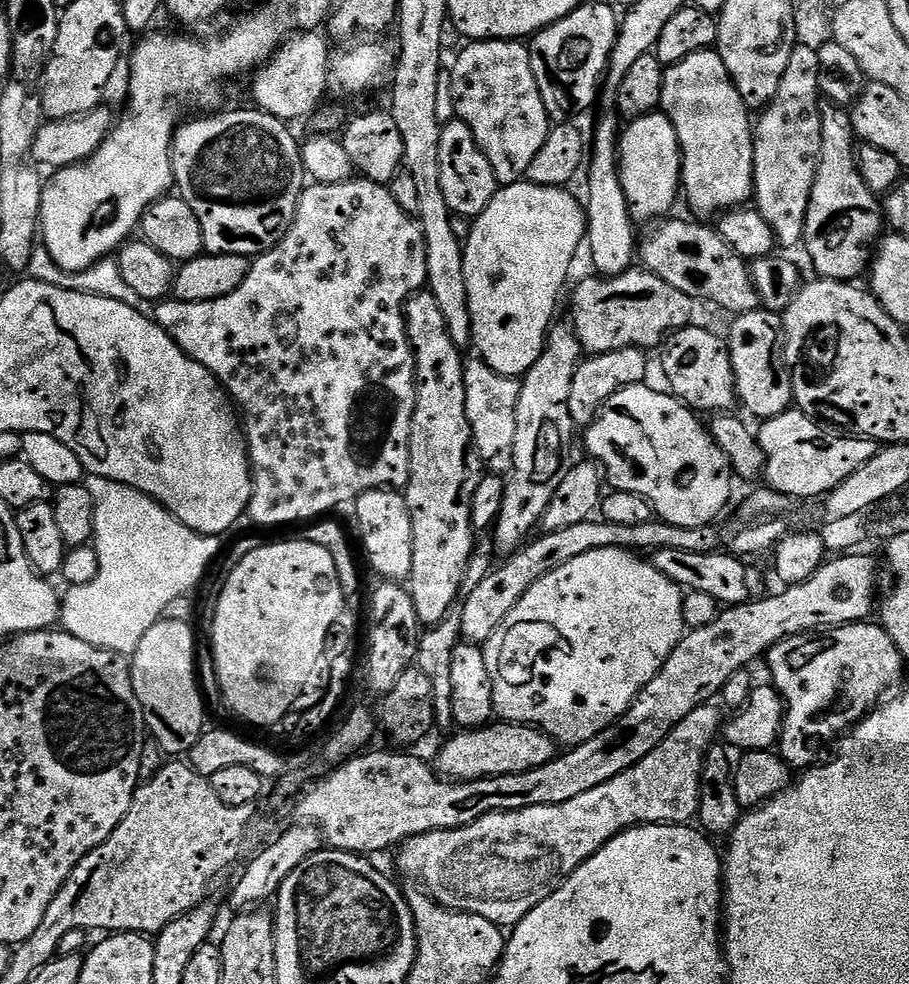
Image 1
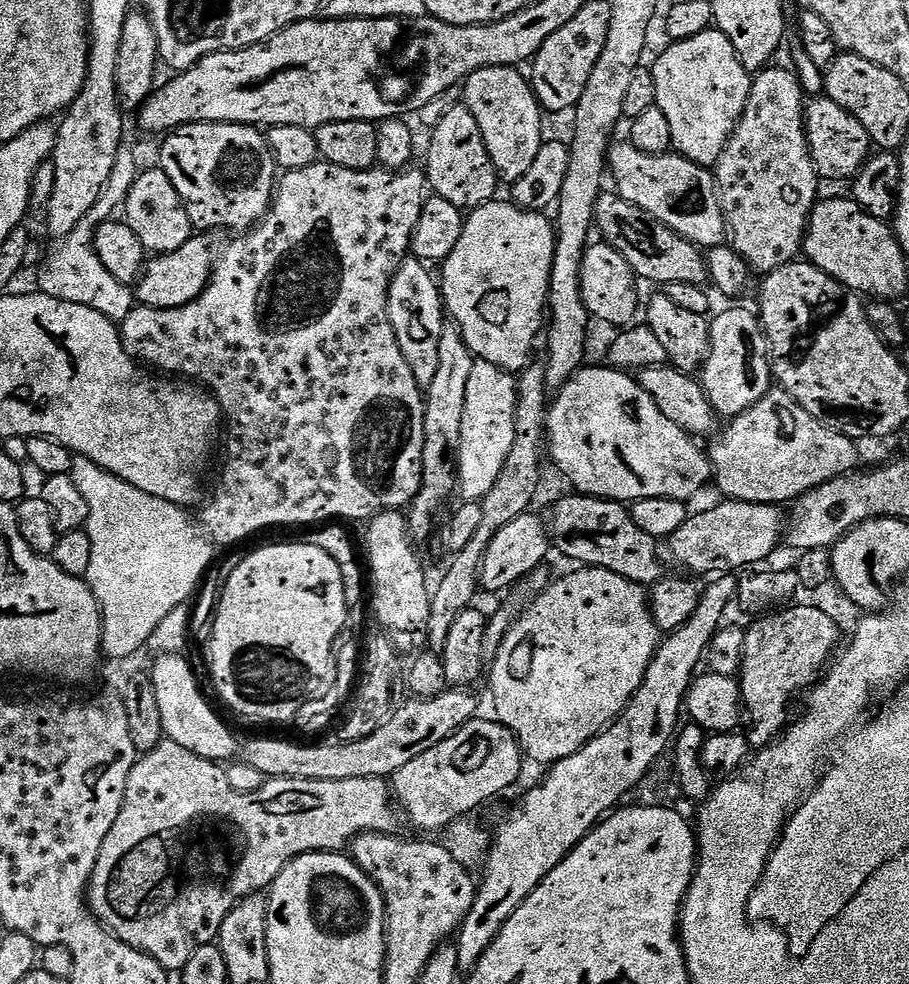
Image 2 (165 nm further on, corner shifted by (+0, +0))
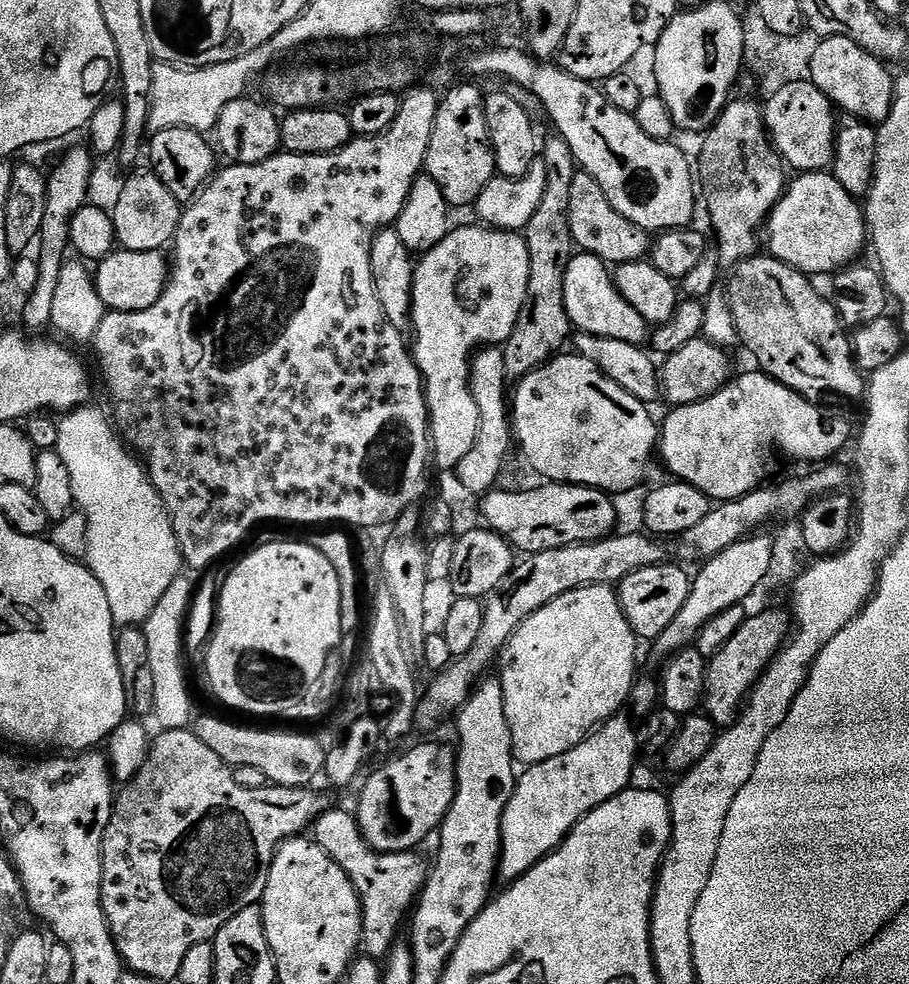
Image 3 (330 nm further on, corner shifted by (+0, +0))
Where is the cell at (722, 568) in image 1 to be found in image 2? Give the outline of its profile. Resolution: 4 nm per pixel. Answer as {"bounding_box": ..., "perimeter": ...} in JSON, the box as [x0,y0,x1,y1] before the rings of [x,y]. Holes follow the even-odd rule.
{"bounding_box":[546,494,665,586],"perimeter":[[[571,494],[560,500],[546,516],[546,527],[551,547],[564,556],[577,560],[577,565],[605,568],[630,582],[651,586],[665,579],[660,565],[657,537],[638,530],[631,511],[615,500],[601,500],[598,496]]]}

